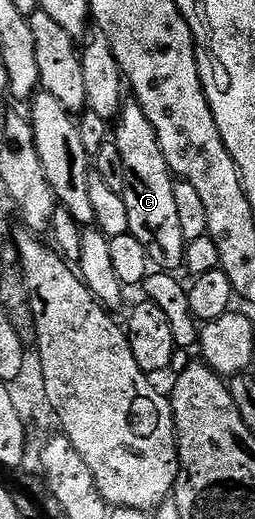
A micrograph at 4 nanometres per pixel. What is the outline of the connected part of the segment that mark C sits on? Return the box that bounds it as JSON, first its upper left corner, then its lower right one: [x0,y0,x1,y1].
[114,102,186,270]

